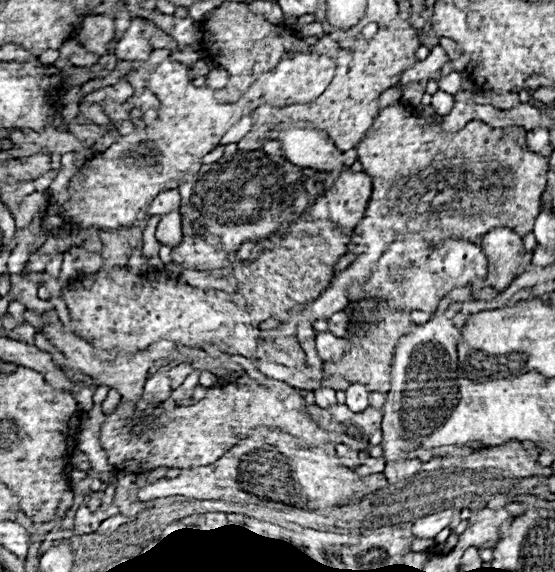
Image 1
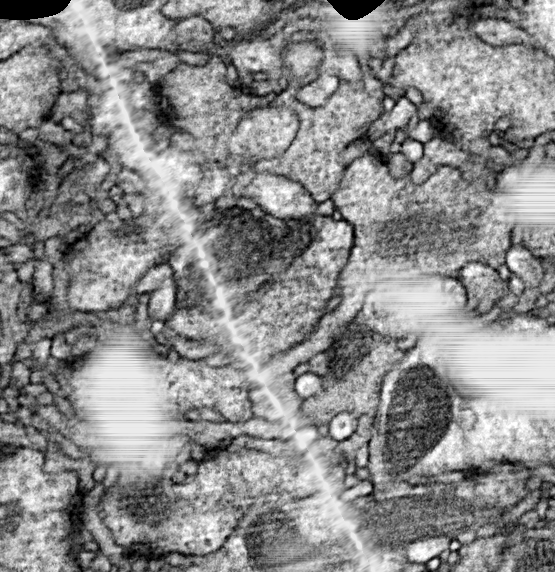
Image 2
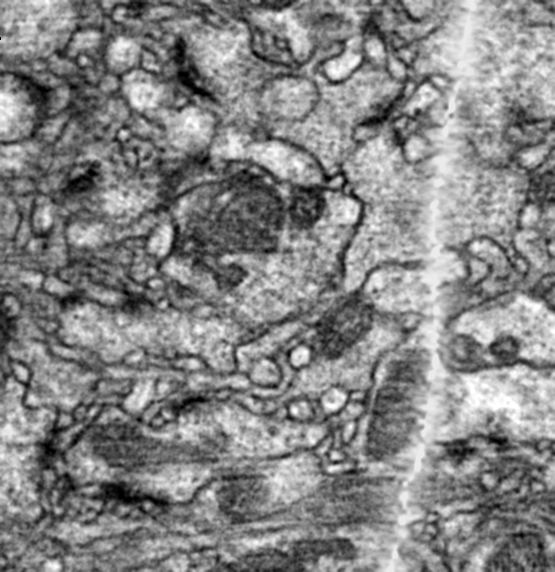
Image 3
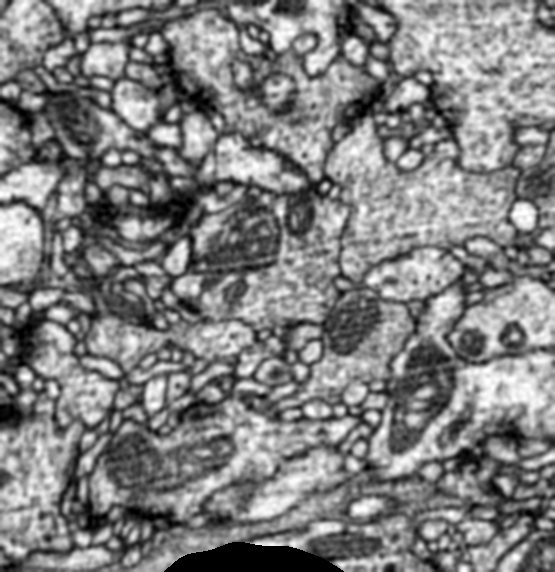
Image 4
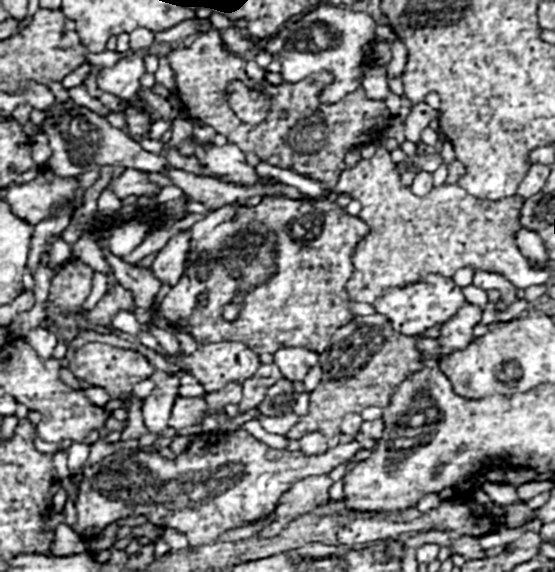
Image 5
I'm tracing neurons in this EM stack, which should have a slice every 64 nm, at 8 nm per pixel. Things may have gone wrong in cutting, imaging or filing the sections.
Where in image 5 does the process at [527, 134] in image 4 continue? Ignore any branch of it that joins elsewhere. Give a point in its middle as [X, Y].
[540, 156]

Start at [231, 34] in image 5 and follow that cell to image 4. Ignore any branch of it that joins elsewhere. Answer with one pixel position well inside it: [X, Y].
[317, 3]

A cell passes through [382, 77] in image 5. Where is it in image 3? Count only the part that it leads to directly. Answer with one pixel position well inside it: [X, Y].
[375, 49]

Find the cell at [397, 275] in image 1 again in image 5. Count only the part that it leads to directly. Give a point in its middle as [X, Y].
[416, 308]

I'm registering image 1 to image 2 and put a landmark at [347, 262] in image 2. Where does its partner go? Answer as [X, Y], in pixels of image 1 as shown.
[362, 217]

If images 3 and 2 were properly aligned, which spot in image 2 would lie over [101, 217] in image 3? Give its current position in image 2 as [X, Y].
[101, 277]

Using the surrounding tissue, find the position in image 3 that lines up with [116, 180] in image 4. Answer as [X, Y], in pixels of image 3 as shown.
[107, 155]

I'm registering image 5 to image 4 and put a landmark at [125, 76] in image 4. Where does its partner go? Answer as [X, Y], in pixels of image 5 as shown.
[133, 100]

